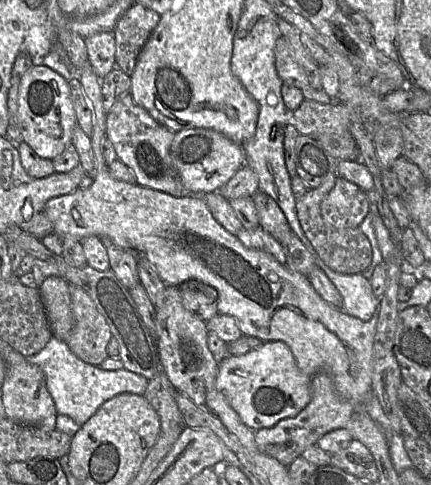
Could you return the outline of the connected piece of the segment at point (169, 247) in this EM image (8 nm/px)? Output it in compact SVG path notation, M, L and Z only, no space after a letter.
M89 61L77 73L75 78L81 82L93 107L91 144L97 175L90 188L77 188L69 194L47 201L43 213L53 223L53 234L62 240L74 237L81 242L89 236L108 236L137 260L148 259L167 286L180 286L186 281L197 280L213 287L217 291L218 313L232 316L242 335L256 337L263 342L283 341L291 349L302 372L311 377L320 372L328 374L342 398L363 405L372 393L372 352L378 311L365 322L331 306L316 292L307 276L290 270L270 253L245 247L236 235L215 220L201 198L175 197L137 183L129 184L115 179L103 155L103 145L107 139L107 112L103 108L100 78Z

